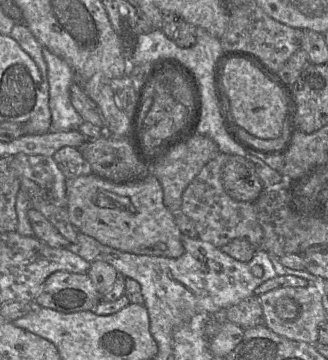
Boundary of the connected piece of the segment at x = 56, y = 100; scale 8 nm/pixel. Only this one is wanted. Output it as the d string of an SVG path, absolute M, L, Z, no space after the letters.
M43 47L42 53L47 64L49 84L49 132L78 130L84 120L71 104L69 92L70 85L76 81L75 72L66 61L47 48Z

